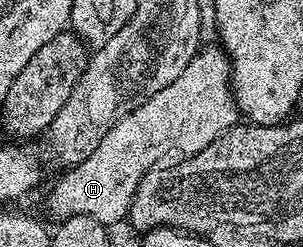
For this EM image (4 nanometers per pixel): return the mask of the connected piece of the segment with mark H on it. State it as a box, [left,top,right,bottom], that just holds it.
[49,44,239,228]

